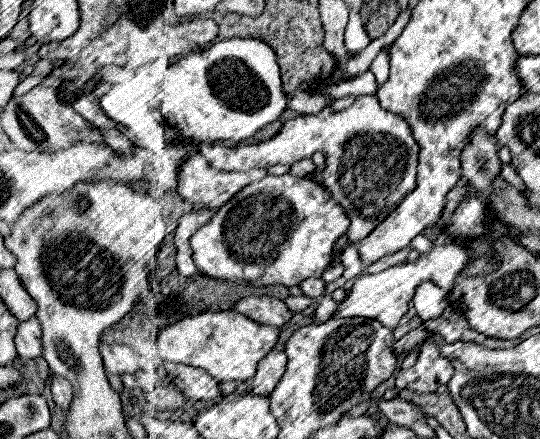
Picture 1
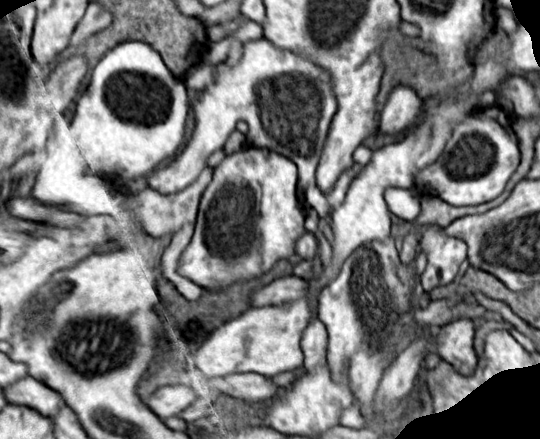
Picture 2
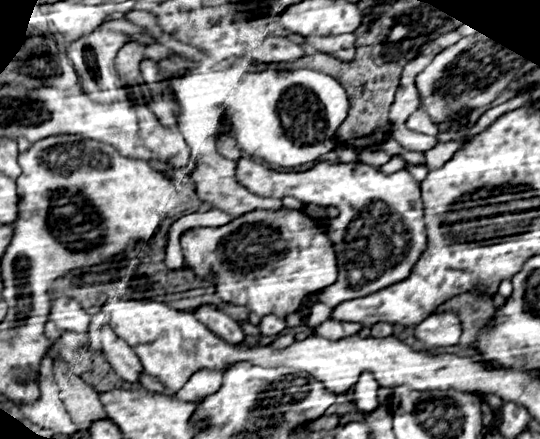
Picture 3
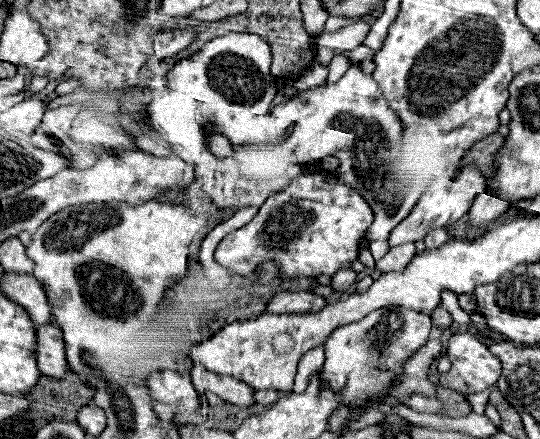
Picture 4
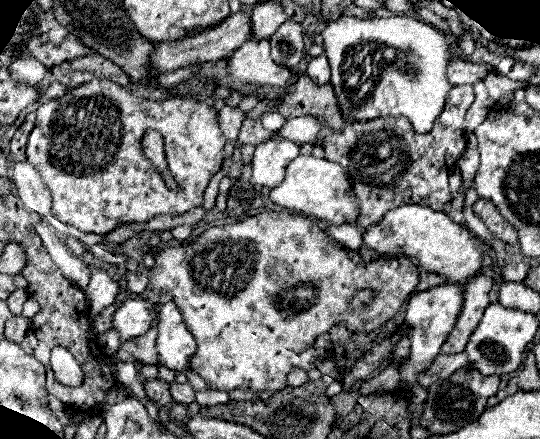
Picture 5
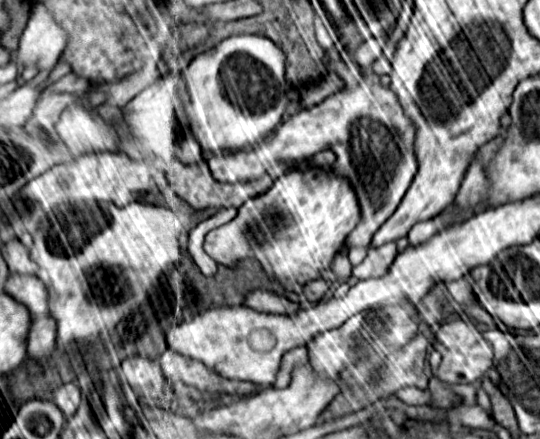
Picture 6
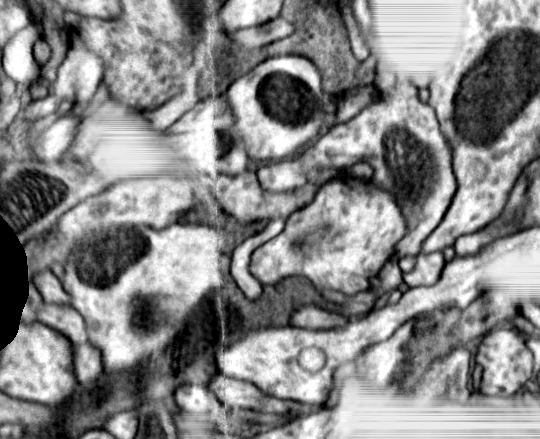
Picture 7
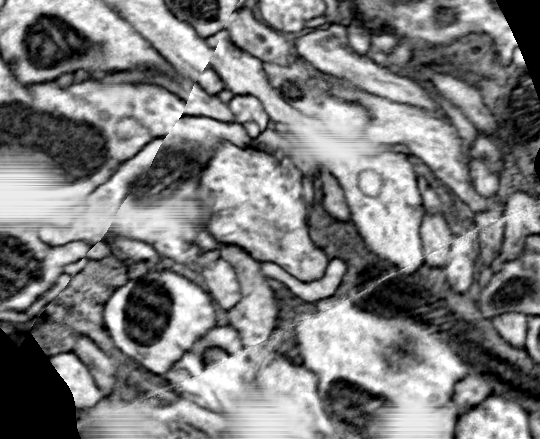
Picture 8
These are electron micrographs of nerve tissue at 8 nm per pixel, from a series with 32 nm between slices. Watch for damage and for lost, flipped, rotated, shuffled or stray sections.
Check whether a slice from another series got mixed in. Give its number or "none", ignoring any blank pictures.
5

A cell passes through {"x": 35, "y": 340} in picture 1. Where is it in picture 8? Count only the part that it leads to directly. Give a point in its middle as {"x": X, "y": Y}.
{"x": 468, "y": 393}

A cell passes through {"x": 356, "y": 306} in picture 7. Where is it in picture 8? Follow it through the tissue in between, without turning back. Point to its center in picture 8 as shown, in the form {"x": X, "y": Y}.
{"x": 307, "y": 163}

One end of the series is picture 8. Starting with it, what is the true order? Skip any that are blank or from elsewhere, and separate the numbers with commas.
8, 7, 6, 4, 3, 2, 1

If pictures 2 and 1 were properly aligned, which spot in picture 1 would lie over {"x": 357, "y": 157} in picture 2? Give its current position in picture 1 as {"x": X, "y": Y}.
{"x": 415, "y": 244}

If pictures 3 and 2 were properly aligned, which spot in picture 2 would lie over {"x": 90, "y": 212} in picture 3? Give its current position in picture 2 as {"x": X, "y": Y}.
{"x": 98, "y": 327}

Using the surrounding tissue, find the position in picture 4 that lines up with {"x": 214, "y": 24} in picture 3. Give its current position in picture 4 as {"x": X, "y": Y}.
{"x": 104, "y": 51}

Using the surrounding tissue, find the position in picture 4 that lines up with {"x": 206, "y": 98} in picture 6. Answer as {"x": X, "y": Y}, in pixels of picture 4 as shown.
{"x": 198, "y": 91}

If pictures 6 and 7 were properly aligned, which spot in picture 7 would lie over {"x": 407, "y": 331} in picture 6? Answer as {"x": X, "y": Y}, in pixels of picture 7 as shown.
{"x": 453, "y": 342}

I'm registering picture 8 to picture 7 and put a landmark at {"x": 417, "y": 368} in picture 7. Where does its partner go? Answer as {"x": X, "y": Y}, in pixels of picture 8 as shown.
{"x": 332, "y": 82}

